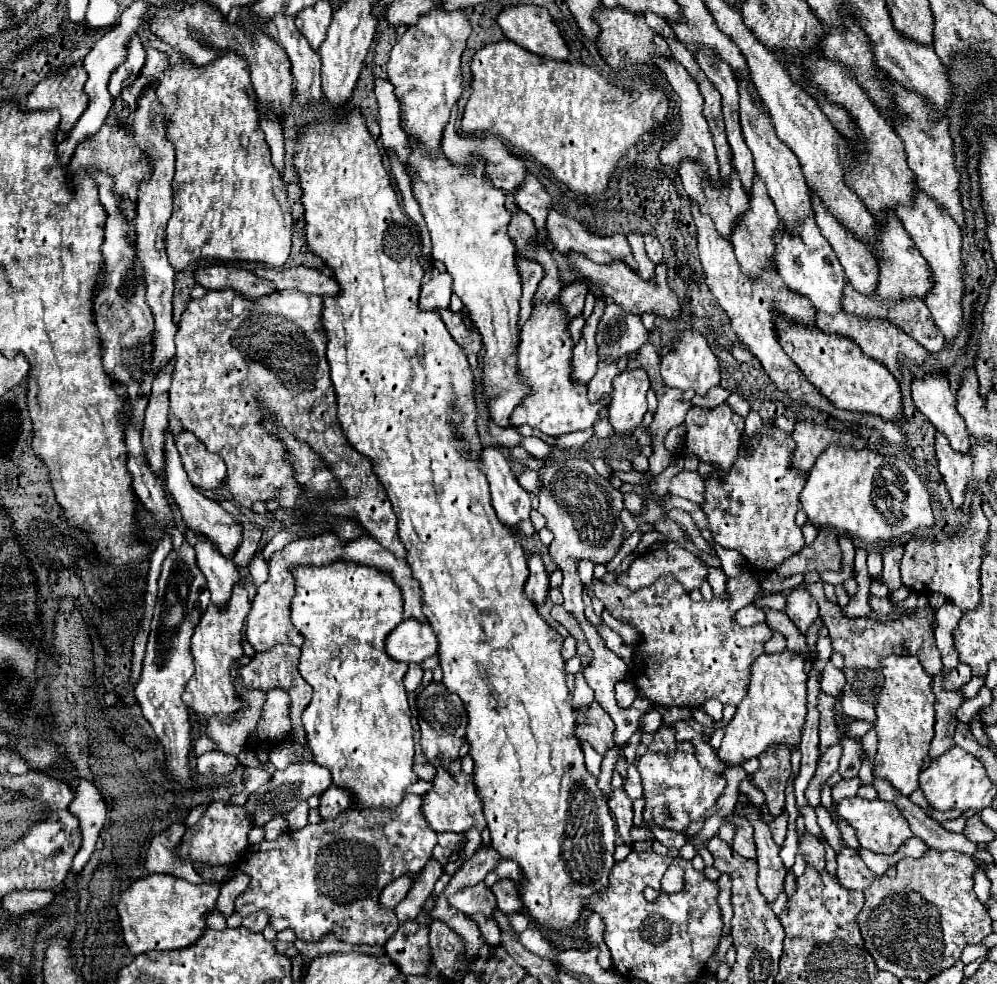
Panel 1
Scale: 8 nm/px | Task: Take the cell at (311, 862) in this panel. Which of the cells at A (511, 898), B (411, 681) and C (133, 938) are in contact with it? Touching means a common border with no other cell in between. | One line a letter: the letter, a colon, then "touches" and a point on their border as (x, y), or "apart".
A: apart
B: apart
C: touches (212, 882)

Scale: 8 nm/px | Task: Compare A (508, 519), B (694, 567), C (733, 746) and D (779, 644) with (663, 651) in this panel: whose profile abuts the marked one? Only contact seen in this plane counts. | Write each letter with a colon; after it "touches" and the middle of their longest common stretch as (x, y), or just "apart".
A: apart
B: touches (653, 582)
C: touches (749, 679)
D: touches (767, 641)

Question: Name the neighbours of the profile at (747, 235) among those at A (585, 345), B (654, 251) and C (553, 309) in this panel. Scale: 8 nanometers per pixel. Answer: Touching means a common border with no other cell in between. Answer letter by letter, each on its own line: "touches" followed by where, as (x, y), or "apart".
A: apart
B: apart
C: apart

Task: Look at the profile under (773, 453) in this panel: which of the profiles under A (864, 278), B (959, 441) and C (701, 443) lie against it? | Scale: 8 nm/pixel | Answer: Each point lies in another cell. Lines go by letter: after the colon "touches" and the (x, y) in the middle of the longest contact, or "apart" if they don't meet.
A: apart
B: apart
C: touches (730, 466)

